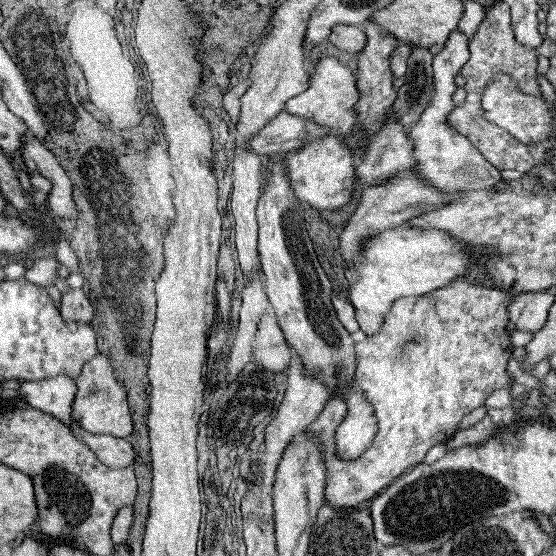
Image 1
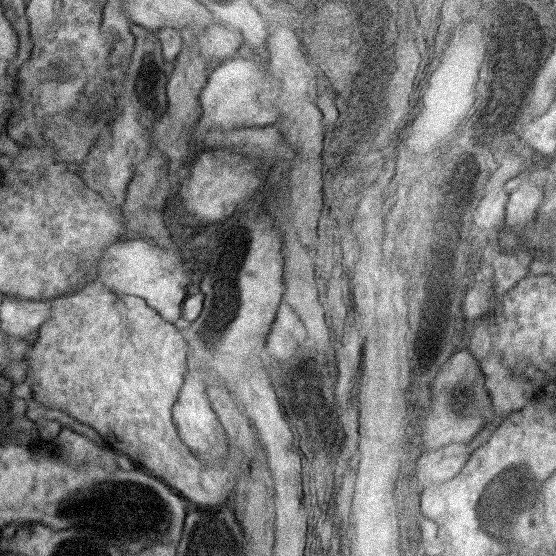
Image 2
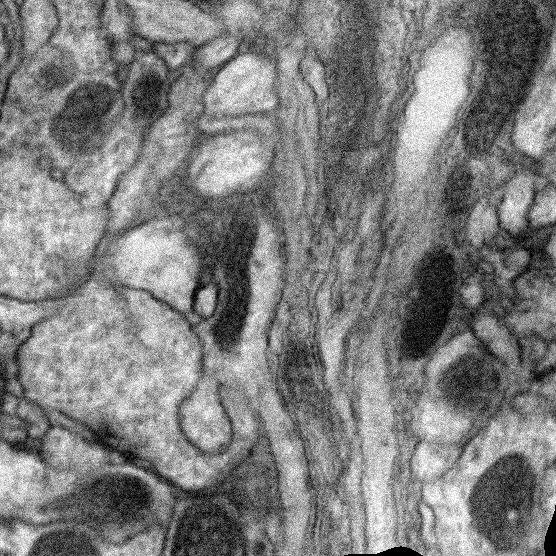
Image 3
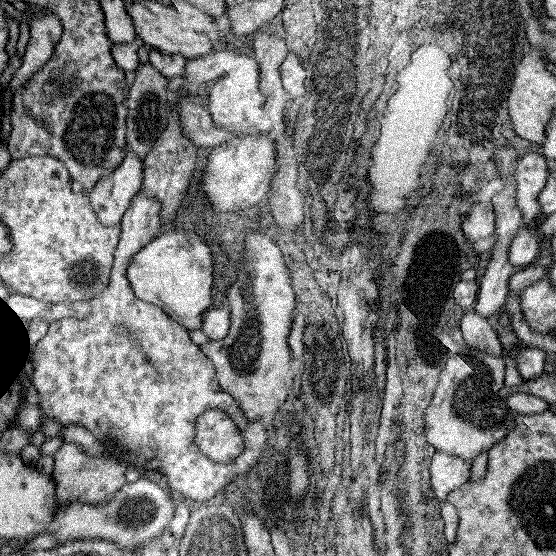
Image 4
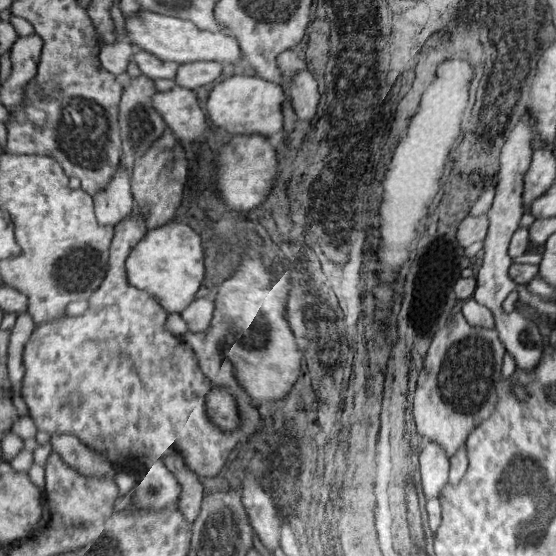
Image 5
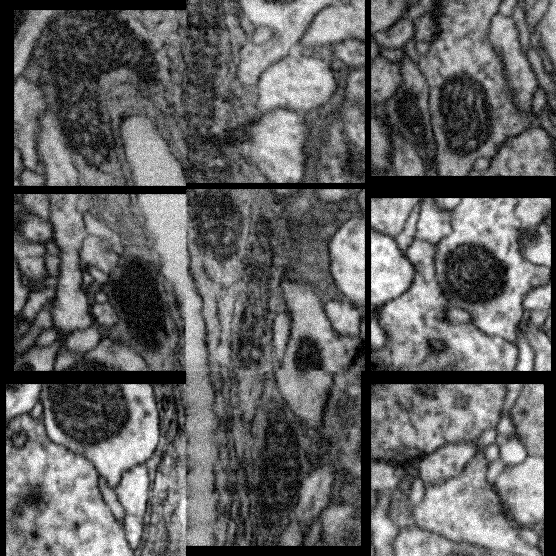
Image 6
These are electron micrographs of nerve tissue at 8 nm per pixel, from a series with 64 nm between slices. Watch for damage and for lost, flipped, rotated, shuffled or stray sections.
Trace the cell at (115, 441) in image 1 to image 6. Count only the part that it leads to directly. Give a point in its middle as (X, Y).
(132, 493)

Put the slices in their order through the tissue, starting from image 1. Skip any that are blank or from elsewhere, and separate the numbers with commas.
1, 2, 3, 4, 5, 6

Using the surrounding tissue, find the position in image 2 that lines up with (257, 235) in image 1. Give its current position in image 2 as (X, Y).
(286, 241)

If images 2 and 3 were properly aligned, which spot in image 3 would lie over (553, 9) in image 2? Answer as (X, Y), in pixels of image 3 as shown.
(549, 1)

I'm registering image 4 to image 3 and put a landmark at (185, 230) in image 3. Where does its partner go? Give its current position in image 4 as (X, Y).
(191, 249)

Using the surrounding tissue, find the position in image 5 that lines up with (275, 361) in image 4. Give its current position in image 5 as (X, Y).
(279, 336)

